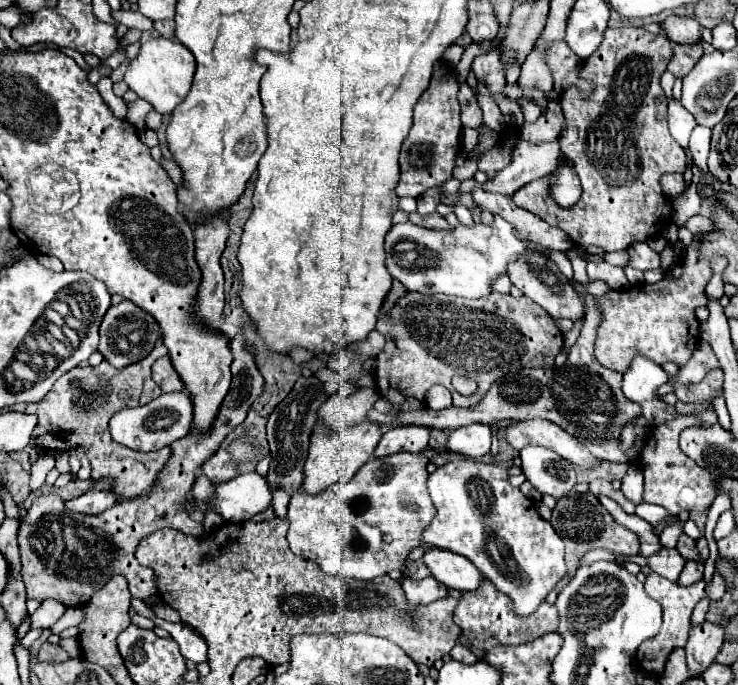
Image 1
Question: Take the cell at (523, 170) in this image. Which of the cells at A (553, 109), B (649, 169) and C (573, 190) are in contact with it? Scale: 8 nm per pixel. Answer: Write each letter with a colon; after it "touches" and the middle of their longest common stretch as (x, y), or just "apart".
A: touches (533, 142)
B: touches (528, 183)
C: touches (556, 165)

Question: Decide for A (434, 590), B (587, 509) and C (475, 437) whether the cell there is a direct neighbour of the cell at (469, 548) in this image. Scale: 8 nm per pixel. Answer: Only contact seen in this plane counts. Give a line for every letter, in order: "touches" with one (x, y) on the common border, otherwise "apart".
A: apart
B: touches (564, 550)
C: touches (469, 456)

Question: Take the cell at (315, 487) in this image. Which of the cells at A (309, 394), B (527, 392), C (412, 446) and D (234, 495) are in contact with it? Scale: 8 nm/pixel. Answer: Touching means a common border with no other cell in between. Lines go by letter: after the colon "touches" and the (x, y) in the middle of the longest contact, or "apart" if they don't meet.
A: touches (305, 461)
B: touches (376, 422)
C: touches (377, 444)
D: apart

